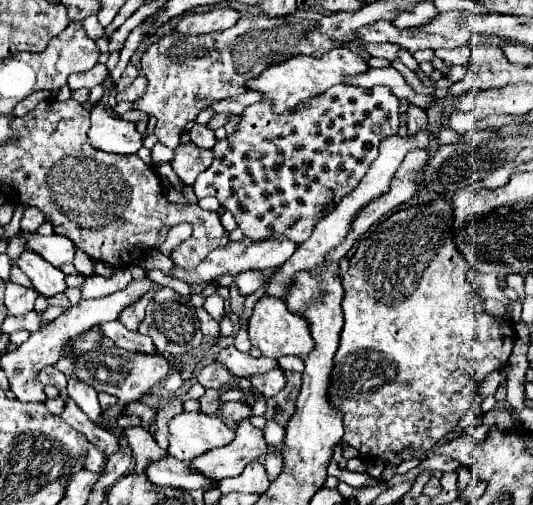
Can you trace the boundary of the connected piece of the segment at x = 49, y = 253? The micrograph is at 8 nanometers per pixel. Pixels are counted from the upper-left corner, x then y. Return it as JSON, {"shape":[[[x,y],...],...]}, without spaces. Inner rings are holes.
{"shape":[[[25,233],[25,249],[39,253],[45,261],[49,261],[55,267],[61,267],[63,263],[73,263],[75,257],[73,241],[63,235],[43,237],[37,233]]]}

